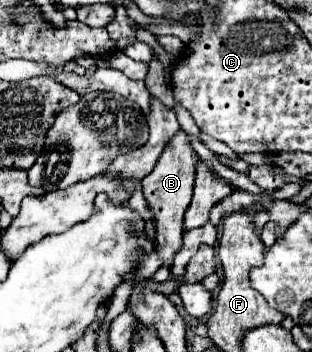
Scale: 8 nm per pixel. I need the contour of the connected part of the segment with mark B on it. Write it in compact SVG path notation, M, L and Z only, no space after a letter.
M178 130L168 146L164 148L156 168L142 180L142 190L146 200L156 212L156 254L164 264L172 264L174 256L182 250L182 234L184 234L184 212L192 200L192 184L194 184L194 160L198 160L196 150L192 148L188 134Z

